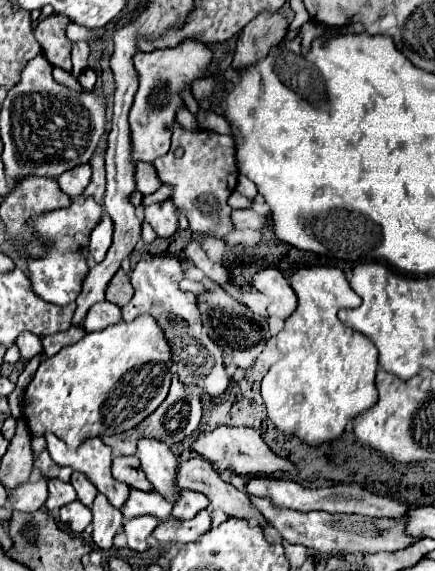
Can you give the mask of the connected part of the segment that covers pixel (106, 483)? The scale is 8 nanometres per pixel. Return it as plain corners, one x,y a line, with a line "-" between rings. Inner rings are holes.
48,433
46,441
48,441
48,451
58,465
66,465
72,467
74,471
84,473
96,485
96,489
108,497
108,501
116,509
124,507
130,495
130,487
112,477
110,473
112,449
100,437
84,441
80,449
68,449
64,441
58,439
54,433

